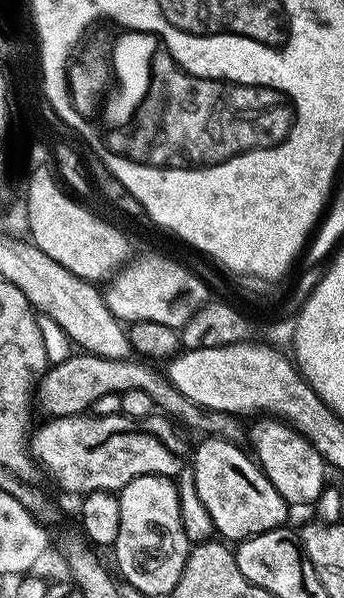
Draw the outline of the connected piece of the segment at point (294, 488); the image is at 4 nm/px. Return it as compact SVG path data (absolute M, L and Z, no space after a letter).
M270 419L265 422L254 433L253 456L262 467L262 474L276 487L276 491L286 500L287 506L306 505L313 506L323 489L327 488L326 472L328 466L322 460L322 456L289 425L282 424L277 419Z

